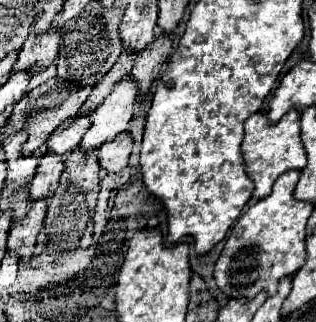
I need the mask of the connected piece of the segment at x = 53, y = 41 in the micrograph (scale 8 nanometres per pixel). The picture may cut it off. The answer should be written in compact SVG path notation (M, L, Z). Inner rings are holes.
M48 30L44 36L36 36L32 32L18 54L16 68L28 68L32 76L40 74L58 56L58 44L60 44L58 30Z

